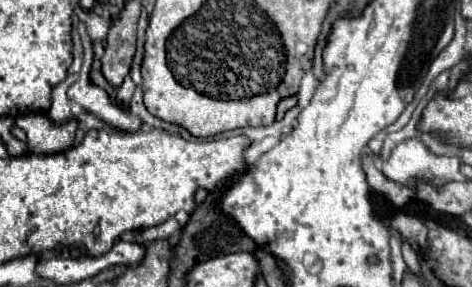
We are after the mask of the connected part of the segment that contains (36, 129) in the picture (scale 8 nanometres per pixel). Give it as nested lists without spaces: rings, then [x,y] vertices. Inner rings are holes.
[[[28,114],[28,116],[16,118],[16,126],[22,128],[28,136],[28,142],[26,142],[28,152],[56,154],[72,146],[74,134],[78,128],[78,120],[72,118],[58,126],[46,114]]]

